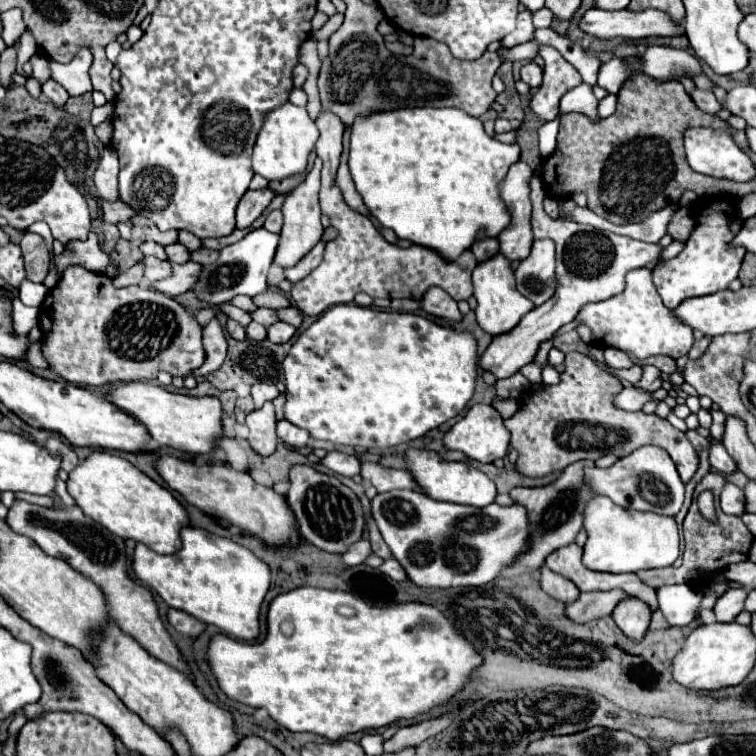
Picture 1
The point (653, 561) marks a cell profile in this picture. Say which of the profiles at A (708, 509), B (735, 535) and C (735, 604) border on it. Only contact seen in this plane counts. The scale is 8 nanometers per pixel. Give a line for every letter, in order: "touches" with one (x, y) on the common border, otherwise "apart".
A: apart
B: touches (654, 568)
C: apart

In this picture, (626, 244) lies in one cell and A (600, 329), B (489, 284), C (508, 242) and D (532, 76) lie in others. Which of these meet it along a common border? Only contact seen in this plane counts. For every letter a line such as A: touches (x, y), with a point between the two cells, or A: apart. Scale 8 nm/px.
A: touches (612, 296)
B: touches (516, 324)
C: touches (531, 207)
D: apart

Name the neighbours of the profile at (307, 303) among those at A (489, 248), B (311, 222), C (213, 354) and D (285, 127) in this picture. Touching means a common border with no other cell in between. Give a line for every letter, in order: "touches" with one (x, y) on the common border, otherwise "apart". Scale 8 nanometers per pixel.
A: touches (474, 255)
B: touches (319, 183)
C: apart
D: touches (318, 136)

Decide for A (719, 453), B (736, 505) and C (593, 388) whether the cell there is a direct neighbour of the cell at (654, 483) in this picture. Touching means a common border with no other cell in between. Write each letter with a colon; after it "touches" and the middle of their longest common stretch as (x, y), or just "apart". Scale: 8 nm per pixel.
A: apart
B: apart
C: touches (661, 448)

